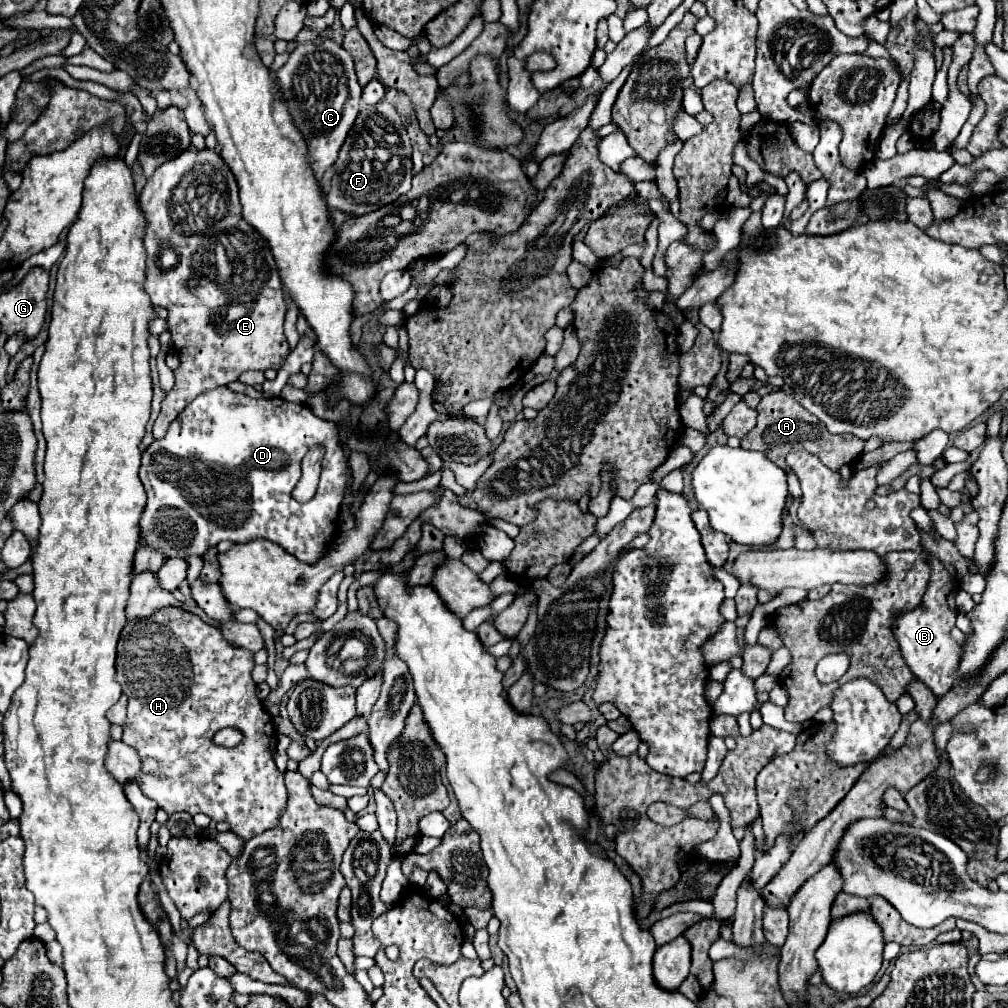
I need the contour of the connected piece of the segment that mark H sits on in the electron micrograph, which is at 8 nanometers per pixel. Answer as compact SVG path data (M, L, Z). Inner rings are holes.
M160 608L156 610L152 616L148 618L138 618L138 620L128 620L120 640L118 640L118 656L116 656L116 680L122 686L122 692L128 696L128 714L126 714L126 722L122 724L124 736L122 740L132 746L140 760L142 760L142 768L136 776L136 782L140 786L140 790L158 804L158 808L162 808L168 816L176 814L176 812L188 812L188 814L198 814L204 812L208 814L214 822L230 822L234 834L238 834L244 840L250 840L258 834L262 834L264 830L270 830L278 824L278 816L282 814L282 808L286 806L286 786L284 786L284 774L278 772L272 752L270 752L270 742L276 740L276 728L272 722L272 716L262 708L262 702L256 698L256 682L252 680L250 672L254 668L254 654L250 650L244 648L232 648L228 644L228 640L222 636L222 632L206 622L202 622L196 614L182 610L182 608ZM222 728L236 728L242 732L242 742L234 748L224 748L212 742L212 738L208 738L208 730L222 730Z

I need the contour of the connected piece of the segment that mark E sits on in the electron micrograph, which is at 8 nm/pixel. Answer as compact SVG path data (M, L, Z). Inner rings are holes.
M188 148L174 160L168 160L160 168L156 168L156 172L148 178L146 186L140 192L138 206L146 216L144 290L150 296L152 304L168 310L166 322L180 358L180 366L174 372L176 384L164 398L160 416L154 422L154 438L160 440L166 436L168 426L198 394L214 390L218 386L226 386L238 380L246 370L280 370L282 362L290 354L290 346L284 336L286 300L270 246L242 218L236 178L214 150ZM164 246L170 246L178 254L178 264L170 270L164 270L158 264L158 254Z

